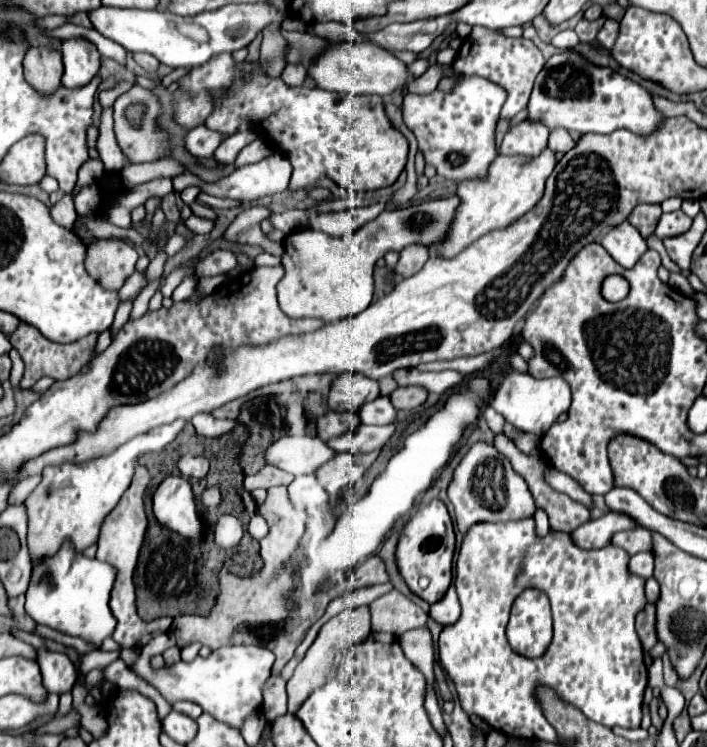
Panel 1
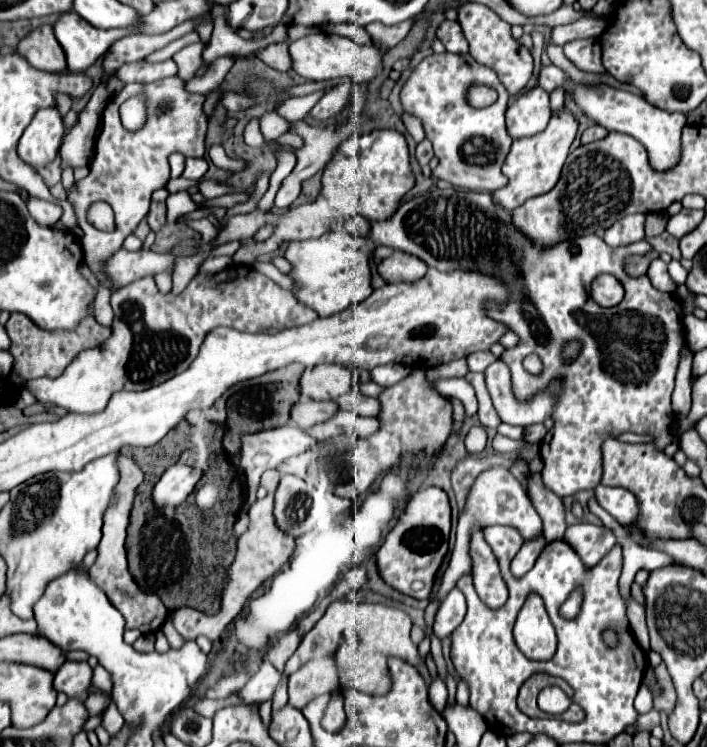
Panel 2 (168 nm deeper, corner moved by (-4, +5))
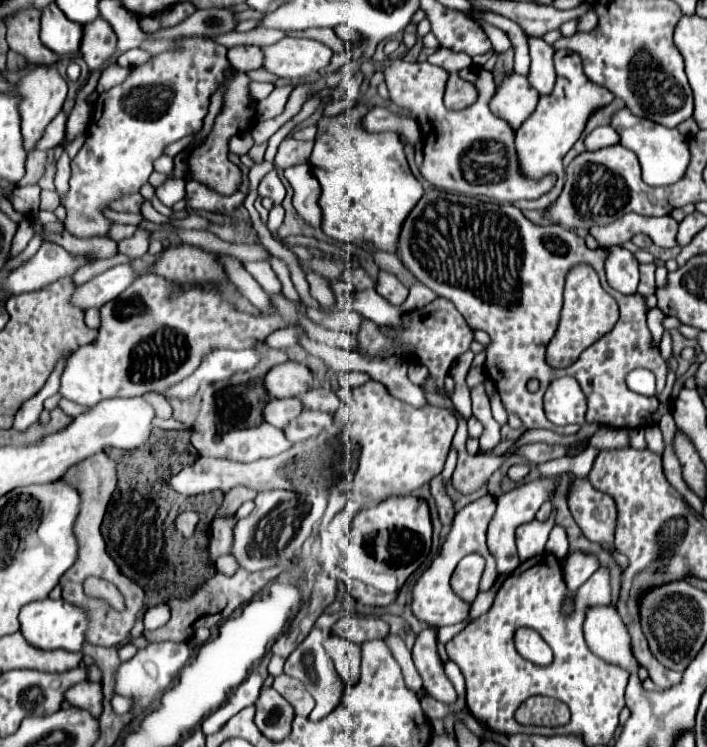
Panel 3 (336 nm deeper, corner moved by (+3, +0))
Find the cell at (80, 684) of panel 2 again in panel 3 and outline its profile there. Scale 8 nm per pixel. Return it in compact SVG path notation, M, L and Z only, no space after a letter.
M82 681L82 683L76 683L74 687L70 687L66 693L64 693L66 701L72 705L72 707L80 707L80 709L86 709L90 711L94 717L98 717L102 713L102 691L100 691L100 683L88 683L88 681Z

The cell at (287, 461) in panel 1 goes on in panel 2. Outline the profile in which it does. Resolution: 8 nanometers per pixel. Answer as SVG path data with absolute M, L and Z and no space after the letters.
M285 424L285 426L279 426L279 428L271 428L271 430L261 430L261 432L255 432L255 434L245 434L241 438L241 472L243 472L245 482L247 482L247 496L243 500L243 508L249 508L255 502L257 480L259 480L259 476L265 470L275 468L283 460L309 450L313 444L315 444L313 438L309 438L301 428L291 426L291 424Z

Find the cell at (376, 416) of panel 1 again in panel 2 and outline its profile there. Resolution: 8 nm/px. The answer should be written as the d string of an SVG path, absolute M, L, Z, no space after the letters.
M349 392L343 394L341 398L335 398L337 406L341 410L351 410L359 416L375 416L379 414L379 402L377 398L369 398L369 396L361 396L359 392Z

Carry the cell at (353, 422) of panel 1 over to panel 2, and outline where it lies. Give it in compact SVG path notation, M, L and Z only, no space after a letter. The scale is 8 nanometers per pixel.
M315 400L297 402L291 406L289 422L295 424L297 428L311 428L311 426L331 418L337 410L339 408L335 402L315 402Z

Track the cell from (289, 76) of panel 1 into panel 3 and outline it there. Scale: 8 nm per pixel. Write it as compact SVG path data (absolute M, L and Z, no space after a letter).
M240 45L228 49L228 61L236 71L250 71L260 69L264 63L264 55L260 47L254 45Z

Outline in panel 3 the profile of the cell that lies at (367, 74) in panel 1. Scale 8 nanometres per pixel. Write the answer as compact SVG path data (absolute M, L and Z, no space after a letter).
M284 37L282 41L262 47L266 55L264 69L284 79L304 79L326 69L334 51L314 39Z

